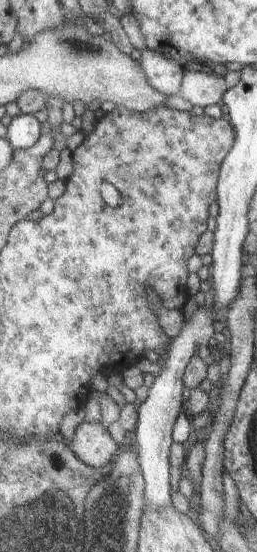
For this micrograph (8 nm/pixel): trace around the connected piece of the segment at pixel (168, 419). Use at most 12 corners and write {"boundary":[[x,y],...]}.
{"boundary":[[209,313],[186,319],[141,403],[136,441],[144,512],[173,505],[170,449],[184,375],[214,343]]}

